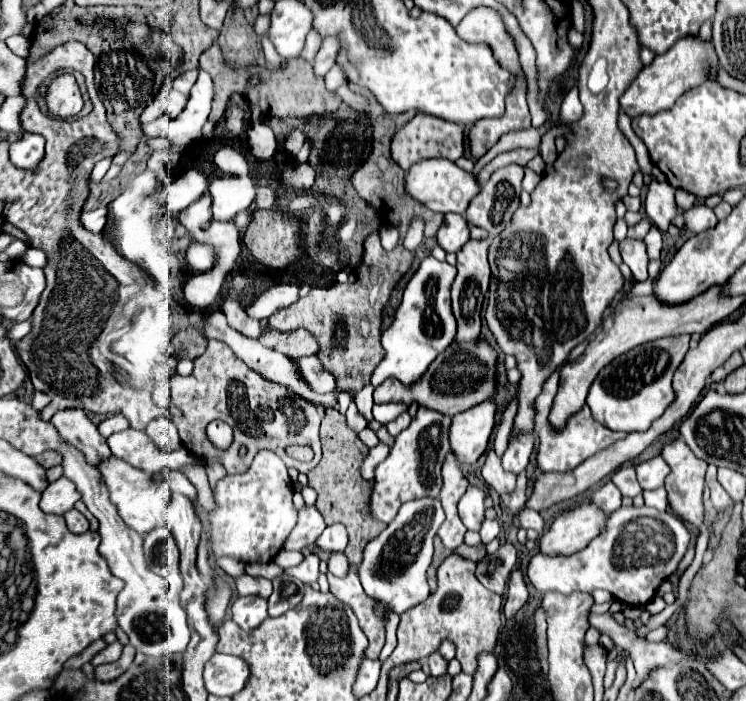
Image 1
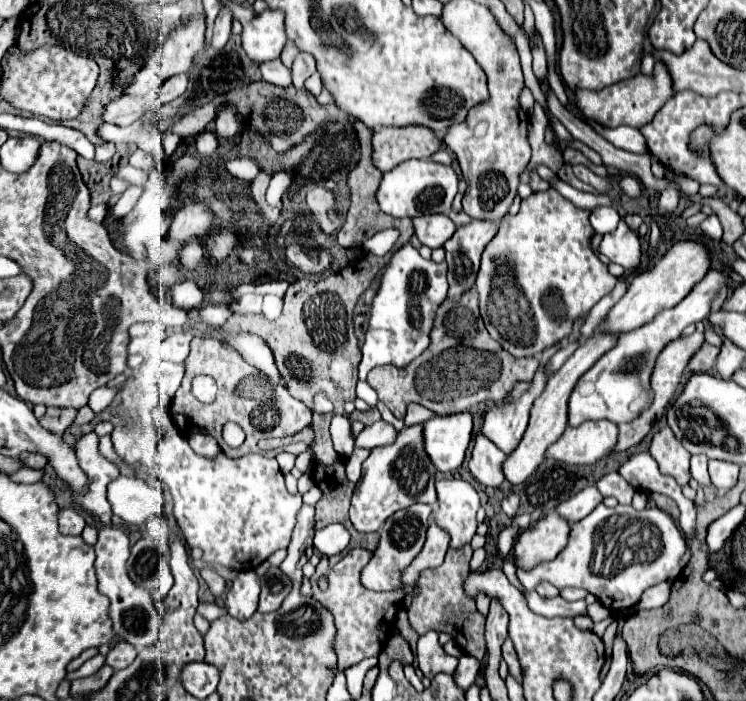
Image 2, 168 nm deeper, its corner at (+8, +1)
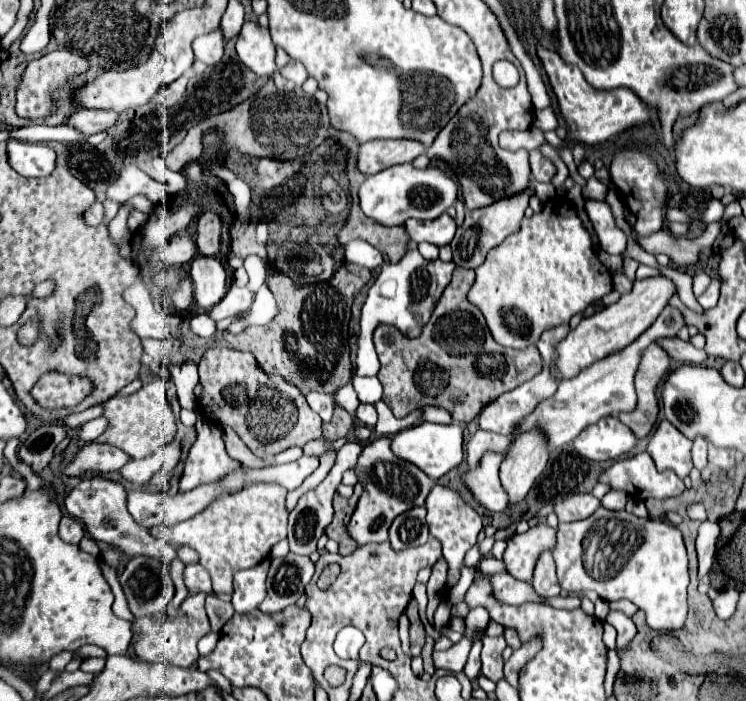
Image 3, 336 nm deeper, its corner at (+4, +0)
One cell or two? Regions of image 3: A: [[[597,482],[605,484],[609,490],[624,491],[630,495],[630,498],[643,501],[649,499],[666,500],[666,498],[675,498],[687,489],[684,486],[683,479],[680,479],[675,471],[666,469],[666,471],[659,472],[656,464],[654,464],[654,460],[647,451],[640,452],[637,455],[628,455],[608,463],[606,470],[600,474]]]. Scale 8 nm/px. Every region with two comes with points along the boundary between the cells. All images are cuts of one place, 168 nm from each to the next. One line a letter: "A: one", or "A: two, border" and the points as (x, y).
A: one

